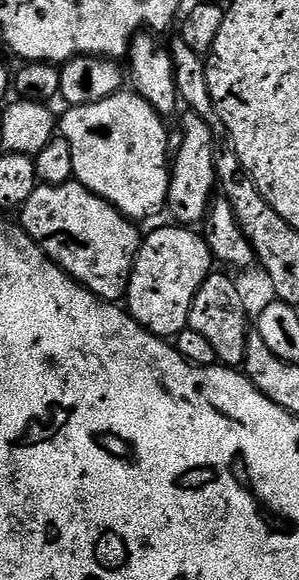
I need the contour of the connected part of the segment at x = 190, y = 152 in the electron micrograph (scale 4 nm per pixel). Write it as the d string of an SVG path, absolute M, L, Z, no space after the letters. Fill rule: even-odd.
M190 111L184 112L182 117L183 138L179 149L173 153L173 160L169 165L171 182L167 188L165 209L168 214L171 212L170 220L172 222L183 227L195 227L207 217L213 202L211 192L215 193L217 189L213 163L216 141L209 131L209 123L205 123L205 119L201 119L196 113Z

